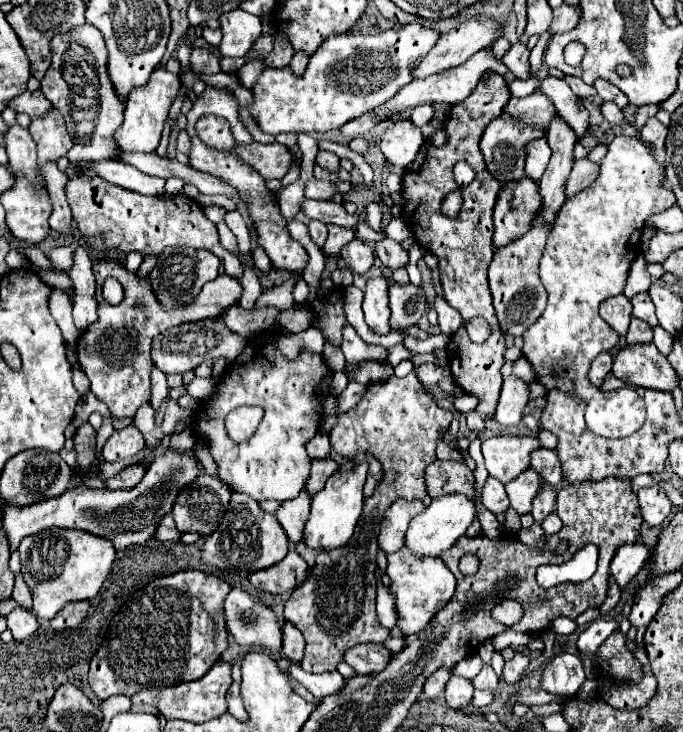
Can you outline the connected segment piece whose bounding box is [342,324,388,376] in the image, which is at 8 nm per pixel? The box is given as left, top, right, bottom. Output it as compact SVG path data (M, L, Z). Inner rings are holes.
M350 324L344 328L342 336L344 336L342 352L346 356L346 370L344 372L348 376L352 376L362 362L382 362L382 364L388 362L388 348L366 344Z

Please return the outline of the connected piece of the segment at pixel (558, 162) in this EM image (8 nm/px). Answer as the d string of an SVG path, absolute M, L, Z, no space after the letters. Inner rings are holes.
M558 116L552 120L546 138L552 148L552 158L550 158L548 168L546 168L544 176L540 178L538 186L540 186L540 194L542 194L542 206L544 206L542 212L546 212L544 220L554 222L558 210L562 208L562 204L566 200L564 184L566 184L570 168L574 164L572 148L578 138L576 138L574 130L566 122L562 122Z

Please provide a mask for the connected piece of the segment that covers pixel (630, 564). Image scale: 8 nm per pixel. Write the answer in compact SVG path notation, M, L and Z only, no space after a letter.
M642 542L622 544L622 548L618 548L618 552L614 554L614 560L610 564L610 570L620 588L626 588L626 584L644 566L648 556L650 556L650 552L648 552L646 544L642 544Z

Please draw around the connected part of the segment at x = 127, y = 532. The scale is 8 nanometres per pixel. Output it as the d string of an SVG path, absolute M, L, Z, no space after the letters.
M166 448L156 456L156 460L148 464L146 476L134 488L92 490L86 486L72 486L54 500L42 500L26 508L14 508L12 504L4 504L2 528L6 530L6 538L12 552L18 548L22 538L32 536L46 528L84 530L94 536L110 540L116 550L134 544L146 544L154 538L160 520L172 510L176 496L182 492L182 488L190 484L200 472L202 466L194 454L178 454L172 448Z

